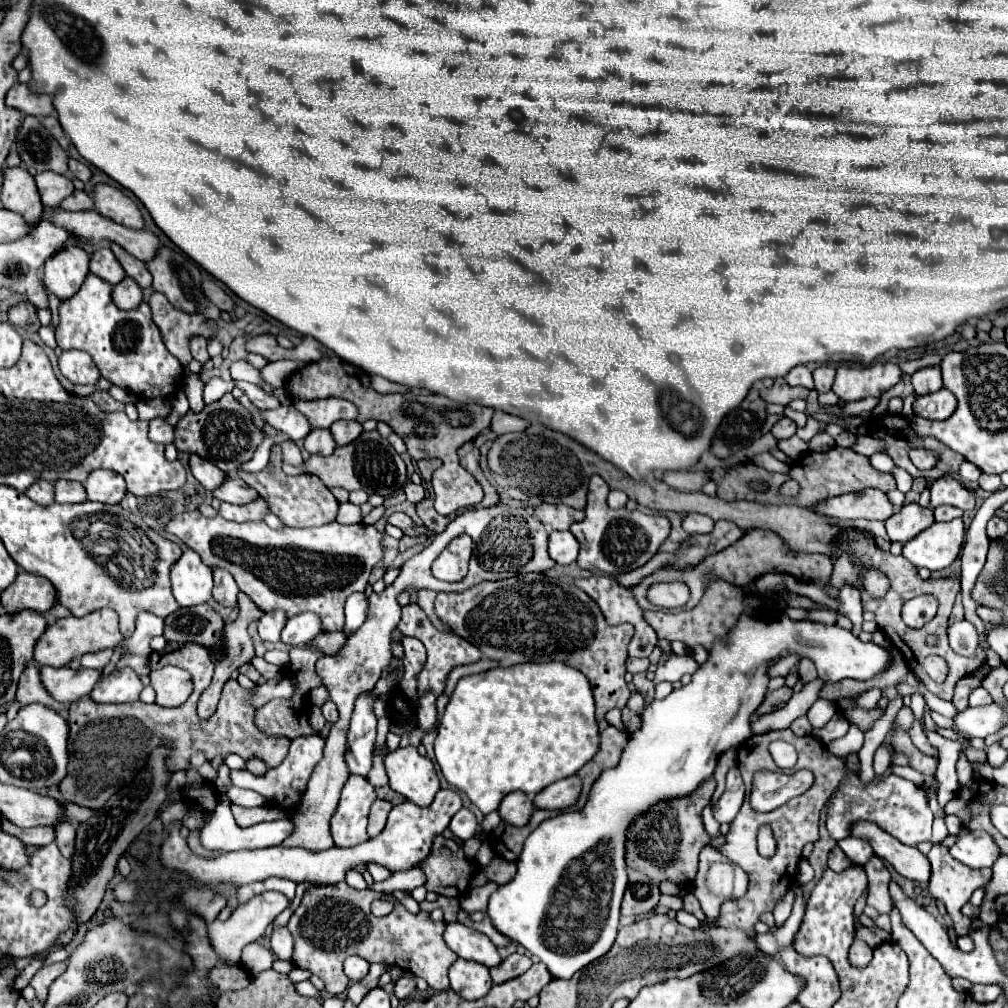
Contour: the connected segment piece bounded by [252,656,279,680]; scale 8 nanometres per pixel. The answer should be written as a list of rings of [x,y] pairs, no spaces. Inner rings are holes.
[[[255,656],[252,660],[252,665],[266,680],[270,680],[279,674],[279,668],[266,662],[263,657]]]

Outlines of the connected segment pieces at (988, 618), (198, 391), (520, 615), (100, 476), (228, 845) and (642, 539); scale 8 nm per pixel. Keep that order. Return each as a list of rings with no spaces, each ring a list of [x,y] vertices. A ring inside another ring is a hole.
[[[978,606],[976,613],[984,622],[1001,623],[1003,613],[1000,610]]]
[[[188,374],[186,380],[184,380],[184,394],[188,396],[190,410],[200,410],[200,408],[204,408],[202,392],[204,392],[204,382],[200,380],[200,376],[198,376],[198,374]]]
[[[544,572],[480,582],[460,594],[438,594],[434,612],[452,632],[472,642],[486,658],[496,660],[500,666],[556,660],[584,672],[594,692],[598,722],[604,720],[608,710],[624,708],[630,698],[624,682],[624,664],[632,626],[608,626],[596,602],[572,582],[552,580]]]
[[[96,470],[88,476],[84,482],[88,500],[96,502],[108,502],[108,504],[120,504],[120,500],[126,494],[126,484],[124,478],[118,472],[112,470]]]
[[[222,796],[218,800],[218,806],[212,814],[212,818],[204,824],[204,828],[200,828],[198,836],[204,848],[208,850],[220,850],[220,852],[232,852],[232,850],[256,850],[256,848],[270,848],[270,846],[278,846],[282,844],[284,838],[288,838],[292,834],[292,824],[290,820],[274,820],[274,822],[260,822],[248,828],[242,828],[236,824],[232,810],[230,810],[230,800],[226,796]]]
[[[600,476],[590,478],[588,502],[584,508],[586,518],[582,522],[574,522],[570,526],[570,532],[580,542],[580,554],[578,554],[580,568],[602,574],[626,574],[644,566],[648,560],[656,556],[658,548],[670,534],[670,520],[664,516],[642,514],[638,510],[634,512],[628,512],[626,508],[612,510],[606,504],[608,492],[610,488]]]

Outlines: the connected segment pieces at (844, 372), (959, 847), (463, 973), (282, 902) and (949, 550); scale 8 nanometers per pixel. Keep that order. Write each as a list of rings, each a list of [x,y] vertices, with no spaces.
[[[874,364],[870,368],[850,368],[840,366],[836,372],[836,380],[832,390],[842,402],[862,400],[868,396],[878,398],[886,390],[890,390],[902,376],[898,364]]]
[[[966,828],[958,834],[958,842],[950,848],[950,856],[970,868],[988,868],[996,862],[1000,852],[986,832],[968,832]]]
[[[458,958],[450,968],[450,988],[464,1000],[478,1000],[492,988],[490,972],[484,964]]]
[[[262,892],[262,894],[254,896],[250,902],[238,906],[226,922],[214,920],[212,924],[208,924],[208,940],[210,940],[210,946],[214,948],[214,952],[218,954],[218,958],[224,964],[236,964],[236,962],[240,962],[242,948],[246,944],[258,940],[264,934],[264,930],[268,928],[268,924],[272,924],[272,920],[286,906],[288,906],[288,898],[284,894],[280,894],[280,892]]]
[[[954,518],[950,522],[934,522],[916,538],[906,542],[902,554],[916,568],[942,570],[956,560],[962,542],[964,542],[964,522],[962,518]]]

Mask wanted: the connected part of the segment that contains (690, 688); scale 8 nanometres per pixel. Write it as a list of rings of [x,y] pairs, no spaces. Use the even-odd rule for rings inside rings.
[[[780,614],[776,622],[766,624],[762,620],[742,616],[732,630],[732,636],[728,636],[728,644],[716,644],[716,648],[710,650],[708,662],[698,668],[690,684],[670,692],[662,700],[654,700],[644,708],[640,716],[642,724],[628,736],[620,762],[614,768],[606,768],[598,776],[596,784],[592,784],[584,808],[562,812],[554,818],[544,820],[540,828],[536,828],[526,838],[524,850],[516,862],[516,876],[490,896],[488,916],[492,918],[492,924],[510,940],[522,944],[526,950],[538,956],[540,962],[546,964],[552,978],[568,980],[580,968],[604,956],[612,948],[618,932],[620,904],[628,886],[626,840],[632,824],[656,804],[686,798],[696,792],[708,778],[714,776],[718,758],[726,750],[738,748],[752,736],[750,716],[762,704],[762,698],[766,694],[766,664],[790,652],[808,656],[816,664],[818,676],[824,682],[838,682],[842,678],[870,680],[886,672],[894,662],[892,646],[862,642],[850,630],[844,630],[840,626],[822,626],[812,624],[810,620],[792,622],[786,614]]]

